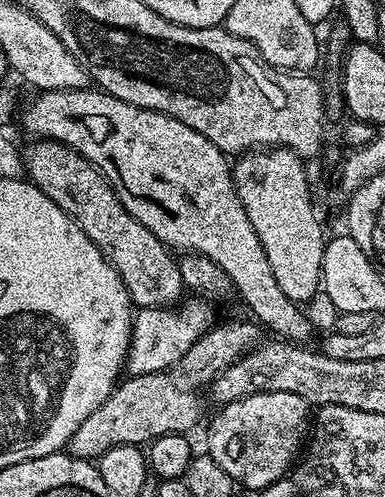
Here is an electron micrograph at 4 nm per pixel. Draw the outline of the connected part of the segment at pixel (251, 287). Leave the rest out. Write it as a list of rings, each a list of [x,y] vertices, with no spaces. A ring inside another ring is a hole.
[[[91,87],[40,92],[33,96],[36,97],[22,108],[24,128],[32,138],[65,144],[82,154],[82,158],[91,162],[112,183],[122,206],[126,206],[126,210],[130,210],[130,214],[138,218],[138,222],[142,222],[154,238],[161,240],[170,250],[205,256],[220,267],[230,278],[235,295],[240,295],[245,306],[253,312],[249,313],[257,324],[293,344],[308,342],[314,333],[314,325],[309,322],[307,311],[286,298],[278,287],[270,262],[266,259],[266,250],[262,250],[262,242],[258,242],[258,234],[254,234],[254,226],[250,226],[250,218],[246,218],[246,210],[236,193],[236,184],[232,181],[233,165],[226,153],[210,142],[210,138],[202,138],[198,130],[190,130],[190,126],[186,126],[186,122],[178,122],[178,118],[135,108],[130,102],[122,102],[122,98],[114,98],[109,92]]]

